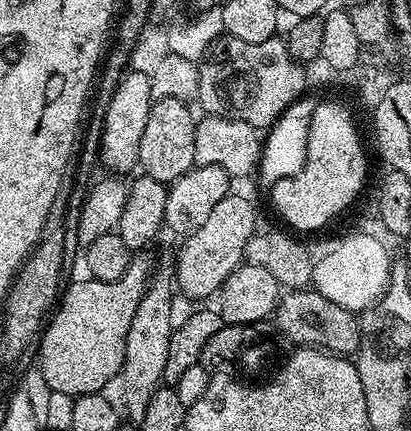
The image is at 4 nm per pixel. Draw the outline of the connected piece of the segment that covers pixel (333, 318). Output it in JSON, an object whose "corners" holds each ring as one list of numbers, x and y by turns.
{"corners":[[290,289,279,298,278,307,272,316,283,340,291,339,298,347,317,347,332,355,350,357,360,345,358,315,348,309,340,309,328,301,319,291,313,289]]}

